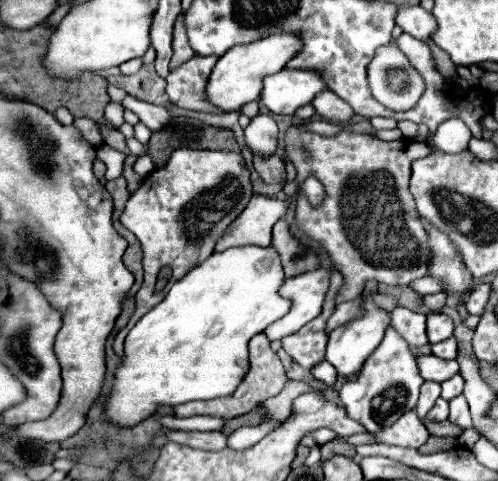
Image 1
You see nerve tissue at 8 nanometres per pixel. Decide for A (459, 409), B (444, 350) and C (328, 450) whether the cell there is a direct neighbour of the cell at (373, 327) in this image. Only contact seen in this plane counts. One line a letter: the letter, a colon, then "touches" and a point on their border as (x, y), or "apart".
A: apart
B: apart
C: apart

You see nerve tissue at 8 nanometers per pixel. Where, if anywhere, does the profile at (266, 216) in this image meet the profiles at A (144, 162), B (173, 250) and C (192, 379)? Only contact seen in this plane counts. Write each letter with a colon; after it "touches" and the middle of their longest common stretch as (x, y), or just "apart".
A: apart
B: touches (231, 222)
C: touches (242, 245)

